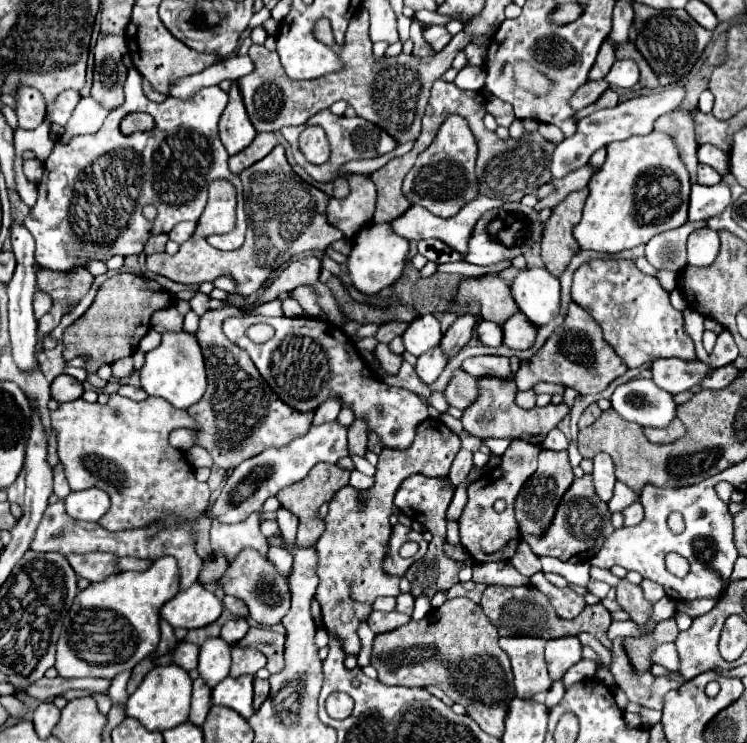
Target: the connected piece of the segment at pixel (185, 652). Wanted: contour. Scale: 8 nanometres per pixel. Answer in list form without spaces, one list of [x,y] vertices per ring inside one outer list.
[[[181,641],[173,653],[173,661],[175,665],[183,667],[185,671],[197,669],[197,657],[199,657],[199,647],[187,641]]]

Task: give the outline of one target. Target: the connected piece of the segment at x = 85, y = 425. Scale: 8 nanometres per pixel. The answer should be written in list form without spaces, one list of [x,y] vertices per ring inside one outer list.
[[[113,393],[105,405],[77,399],[51,411],[57,455],[71,491],[97,487],[111,497],[111,509],[99,521],[107,531],[145,527],[161,515],[191,519],[207,509],[211,495],[207,483],[199,483],[185,453],[169,445],[169,433],[179,427],[195,429],[197,421],[161,397],[133,401]]]

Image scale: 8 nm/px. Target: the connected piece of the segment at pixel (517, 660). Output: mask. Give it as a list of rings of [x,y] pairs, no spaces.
[[[501,637],[499,647],[509,655],[515,691],[519,699],[547,691],[553,683],[545,663],[545,639],[541,637]]]

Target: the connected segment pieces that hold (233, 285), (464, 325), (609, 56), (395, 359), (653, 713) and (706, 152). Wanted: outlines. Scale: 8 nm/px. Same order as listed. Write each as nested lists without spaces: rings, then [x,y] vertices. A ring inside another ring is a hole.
[[[221,275],[221,277],[217,277],[217,279],[213,281],[213,285],[215,285],[217,289],[227,291],[227,293],[235,293],[235,291],[237,291],[237,281],[235,281],[233,277],[229,277],[229,275]]]
[[[463,315],[457,317],[457,321],[447,329],[447,333],[441,339],[441,349],[445,351],[447,359],[453,359],[471,339],[471,331],[475,325],[475,315]]]
[[[605,39],[605,43],[601,45],[599,55],[597,55],[597,59],[595,59],[595,65],[593,65],[591,71],[589,71],[589,79],[591,79],[591,81],[595,81],[595,79],[605,79],[605,75],[609,73],[609,69],[611,69],[613,63],[615,63],[615,51],[613,51],[611,43]]]
[[[379,343],[379,345],[377,345],[375,357],[381,361],[381,365],[383,365],[383,369],[385,369],[387,373],[397,373],[399,367],[401,367],[401,363],[403,363],[403,355],[393,353],[387,343]]]
[[[632,702],[628,703],[625,712],[639,713],[639,715],[641,715],[643,727],[651,727],[651,725],[659,723],[662,717],[661,711],[639,706]]]
[[[703,143],[703,145],[699,145],[697,155],[699,155],[699,163],[711,165],[723,177],[729,175],[729,153],[721,151],[719,147],[713,147],[711,143]]]

